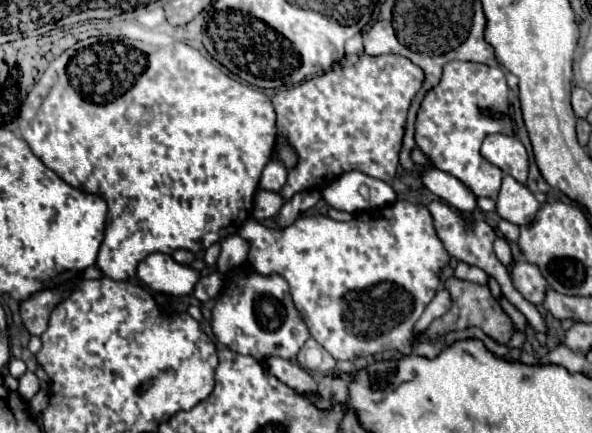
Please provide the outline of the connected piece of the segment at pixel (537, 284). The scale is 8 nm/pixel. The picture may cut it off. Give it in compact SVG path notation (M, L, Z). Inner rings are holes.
M516 261L512 265L512 281L516 285L516 289L534 305L540 305L544 301L544 293L548 283L544 281L540 269L536 269L536 265L526 263L526 261Z

